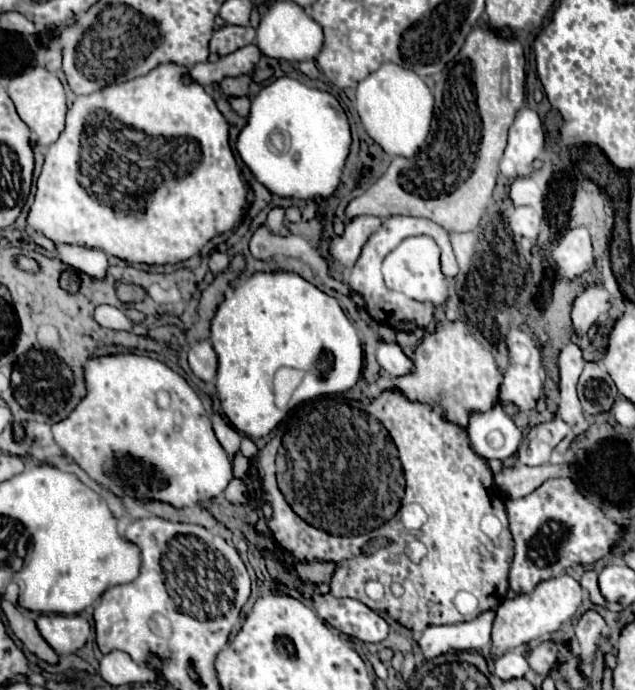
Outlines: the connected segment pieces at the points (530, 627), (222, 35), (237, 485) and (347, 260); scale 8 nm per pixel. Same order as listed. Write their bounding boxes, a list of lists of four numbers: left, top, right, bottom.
[[489,575,581,657],[209,25,255,57],[225,479,247,503],[331,215,381,267]]

